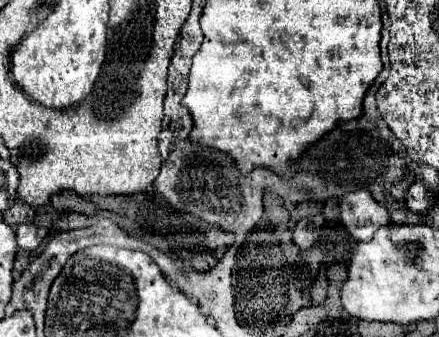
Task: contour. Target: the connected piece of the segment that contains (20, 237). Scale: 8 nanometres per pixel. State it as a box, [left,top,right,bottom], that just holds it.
[16,224,48,250]

